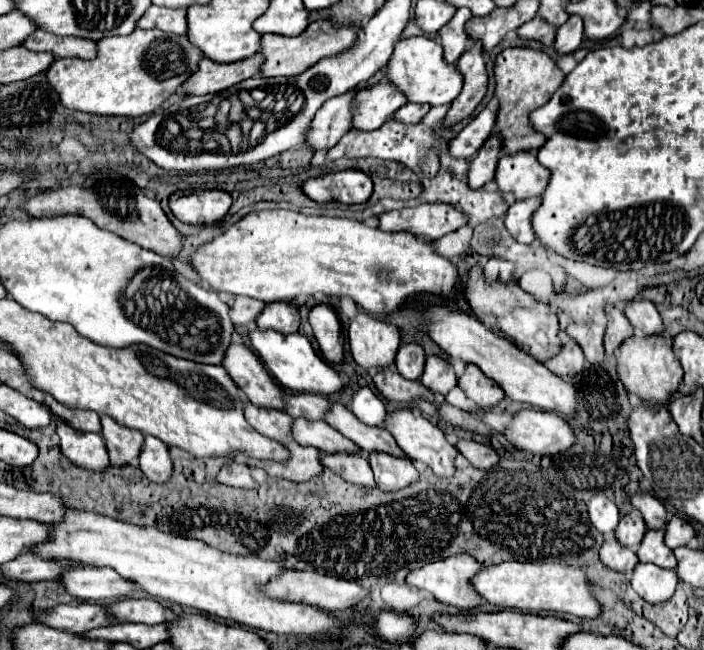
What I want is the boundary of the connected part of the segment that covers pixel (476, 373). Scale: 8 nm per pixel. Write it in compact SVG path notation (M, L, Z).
M469 364L465 368L465 374L459 378L459 386L465 392L465 396L471 398L481 408L491 408L491 406L495 406L505 396L501 386L497 382L493 382L491 378L487 378L473 364Z

